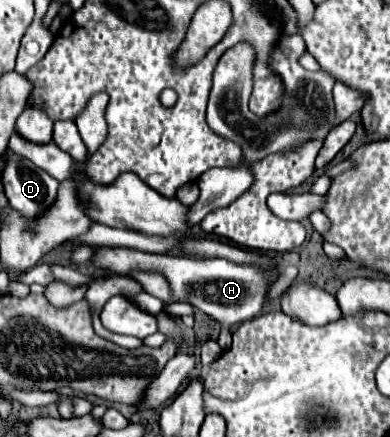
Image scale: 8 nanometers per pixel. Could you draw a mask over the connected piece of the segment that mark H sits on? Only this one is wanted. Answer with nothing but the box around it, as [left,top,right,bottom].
[93,248,271,350]

